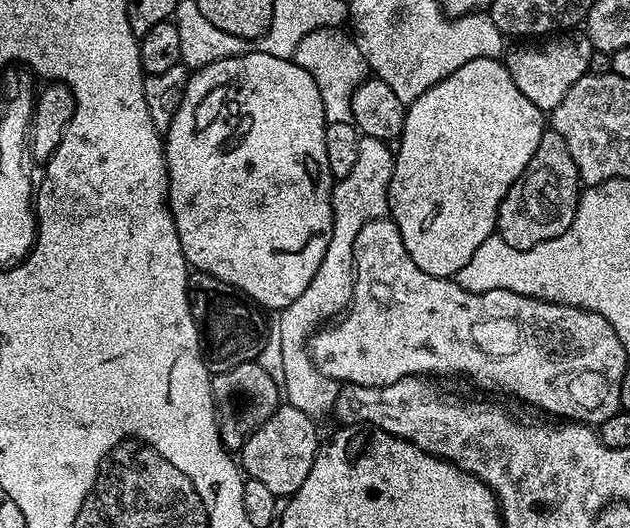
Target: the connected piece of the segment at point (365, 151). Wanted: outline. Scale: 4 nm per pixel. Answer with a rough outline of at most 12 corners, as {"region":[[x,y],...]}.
{"region":[[390,143],[333,187],[331,244],[276,315],[284,401],[332,415],[339,384],[309,344],[353,298],[355,236],[389,214]]}

